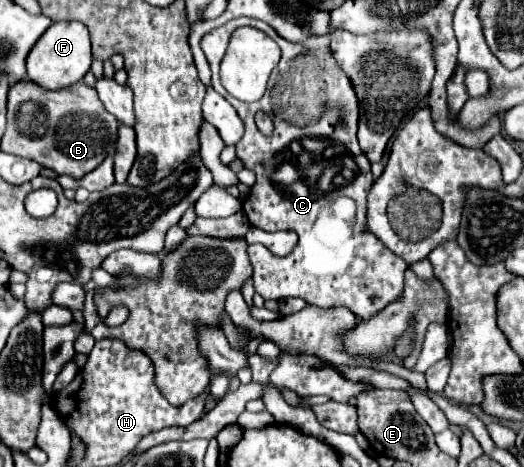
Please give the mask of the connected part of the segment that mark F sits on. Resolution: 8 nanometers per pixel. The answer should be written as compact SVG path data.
M79 21L51 23L49 31L41 35L31 53L27 55L27 75L45 89L59 89L79 83L91 69L91 41L89 31Z

